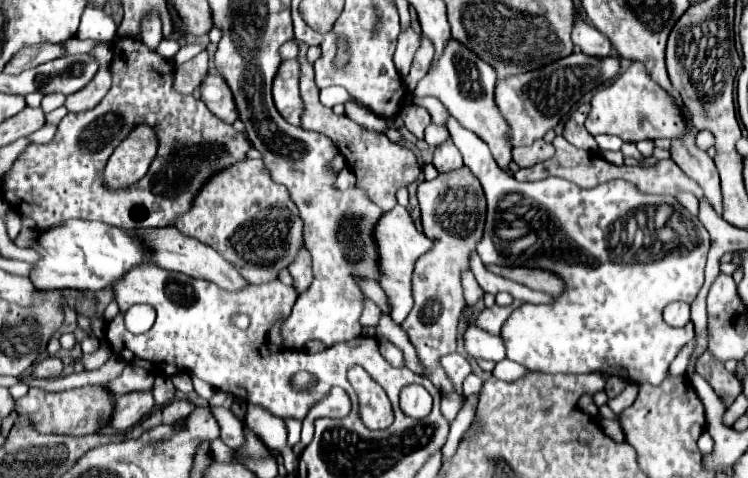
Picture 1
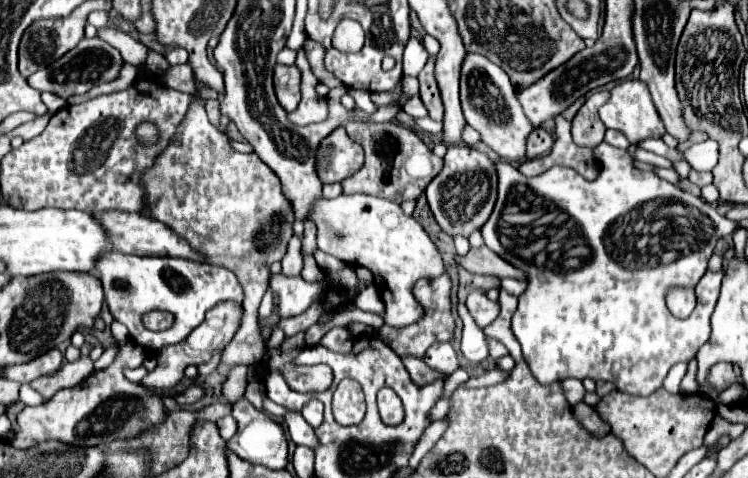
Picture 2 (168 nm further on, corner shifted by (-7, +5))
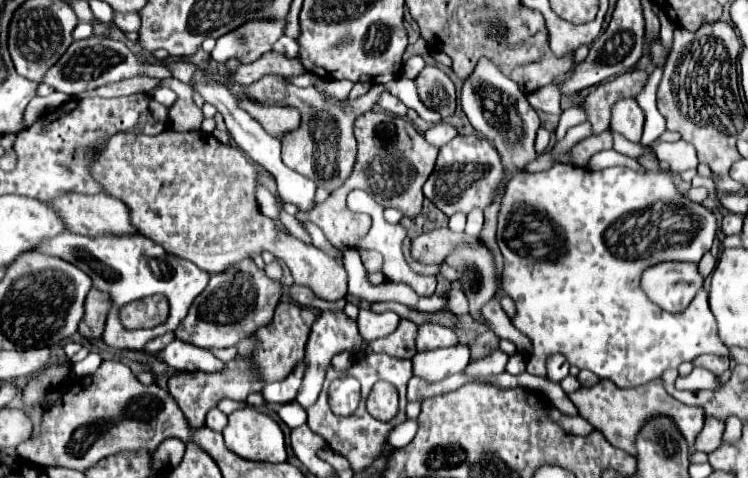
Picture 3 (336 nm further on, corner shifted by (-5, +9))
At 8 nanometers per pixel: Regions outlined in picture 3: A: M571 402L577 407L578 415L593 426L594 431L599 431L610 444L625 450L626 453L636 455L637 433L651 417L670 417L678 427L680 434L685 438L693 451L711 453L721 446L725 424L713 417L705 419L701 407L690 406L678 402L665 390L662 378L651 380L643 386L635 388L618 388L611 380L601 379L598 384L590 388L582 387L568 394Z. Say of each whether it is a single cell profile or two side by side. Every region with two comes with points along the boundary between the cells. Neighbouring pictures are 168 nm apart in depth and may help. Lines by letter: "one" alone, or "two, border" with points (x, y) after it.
A: two, border (705, 419), (694, 438), (692, 447)

